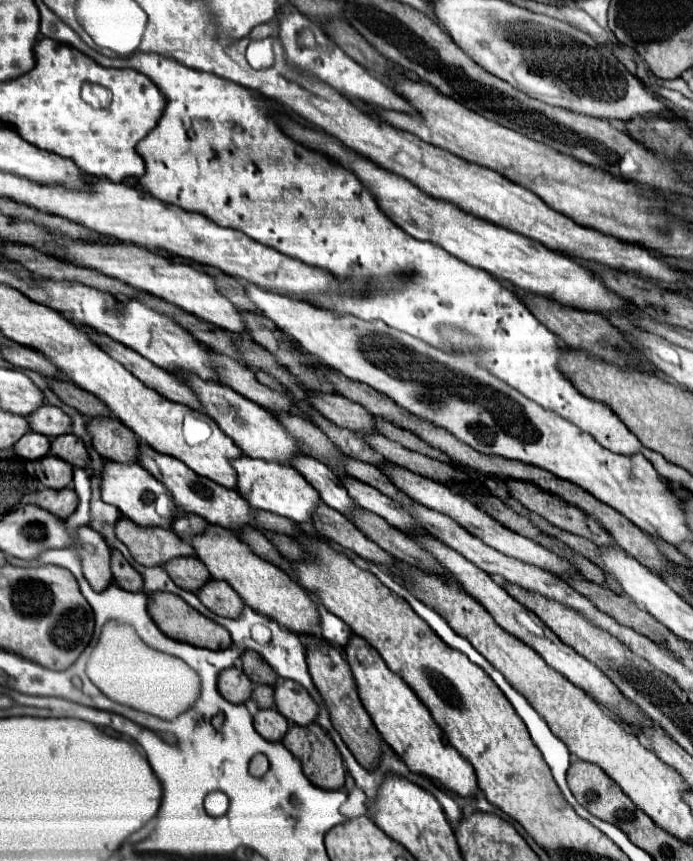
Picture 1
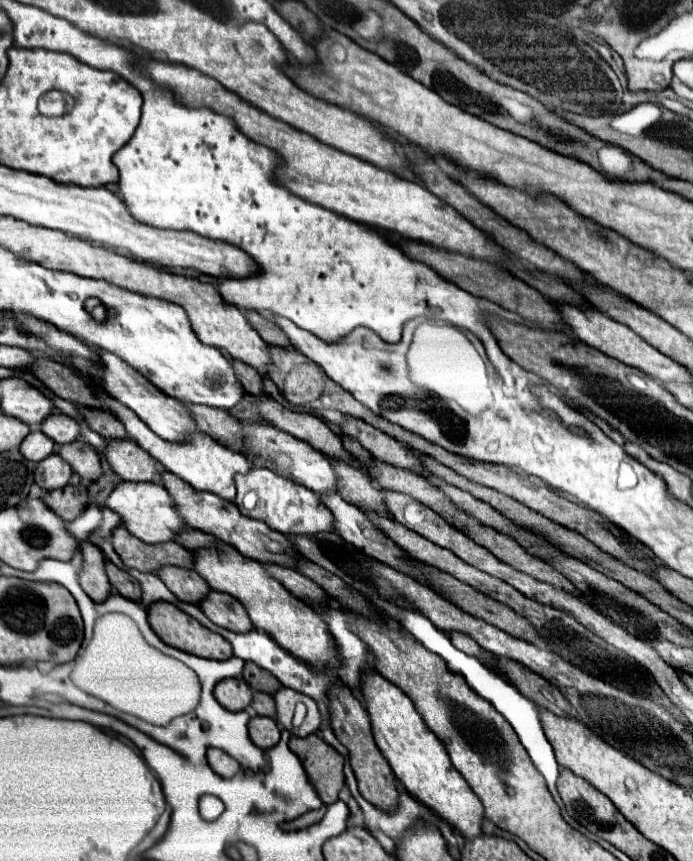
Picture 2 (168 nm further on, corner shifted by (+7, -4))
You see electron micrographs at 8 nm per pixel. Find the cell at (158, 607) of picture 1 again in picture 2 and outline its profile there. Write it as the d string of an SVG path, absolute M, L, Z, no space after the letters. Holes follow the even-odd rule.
M156 601L156 603L148 605L148 623L152 625L154 633L164 643L168 643L180 651L188 651L192 655L200 655L206 659L228 659L228 657L232 657L232 647L228 645L228 641L224 641L224 637L220 637L218 633L212 633L204 625L200 625L194 617L188 617L184 611L176 609L176 605L172 605L168 601Z

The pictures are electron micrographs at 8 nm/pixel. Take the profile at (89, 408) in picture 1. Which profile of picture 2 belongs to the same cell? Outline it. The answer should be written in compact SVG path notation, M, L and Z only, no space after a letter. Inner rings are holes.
M82 407L82 417L84 421L88 423L88 427L96 433L100 433L104 439L126 439L128 433L124 431L122 423L110 413L110 411L104 411L104 409L90 409L90 407Z

